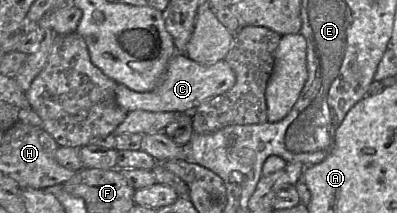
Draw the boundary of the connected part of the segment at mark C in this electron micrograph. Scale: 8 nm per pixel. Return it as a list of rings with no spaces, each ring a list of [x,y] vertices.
[[[175,54],[169,60],[159,84],[153,90],[137,92],[125,85],[117,84],[116,101],[128,113],[143,110],[191,114],[203,102],[230,90],[235,82],[235,73],[224,60],[212,64],[199,64],[184,54]]]

